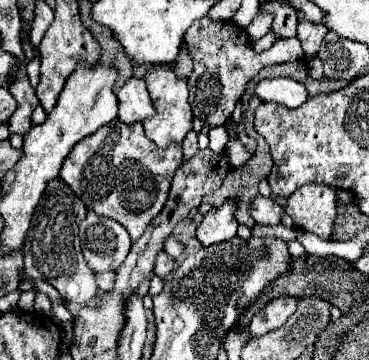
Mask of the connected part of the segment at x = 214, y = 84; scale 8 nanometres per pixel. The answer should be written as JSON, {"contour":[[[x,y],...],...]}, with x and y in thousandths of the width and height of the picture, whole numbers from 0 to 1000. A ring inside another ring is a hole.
{"contour":[[[566,44],[523,61],[518,78],[501,89],[501,111],[523,156],[523,206],[512,211],[512,289],[523,300],[523,322],[566,344],[572,356],[610,350],[621,339],[675,222],[686,222],[686,211],[696,211],[707,189],[718,189],[724,178],[821,161],[821,139],[805,106],[751,111],[734,139],[691,144],[664,78],[642,72],[626,56],[593,61],[572,56]]]}

